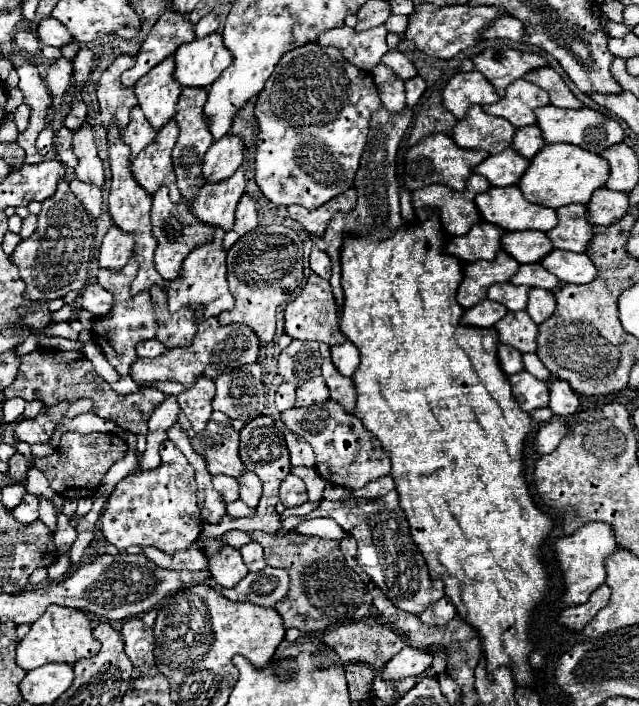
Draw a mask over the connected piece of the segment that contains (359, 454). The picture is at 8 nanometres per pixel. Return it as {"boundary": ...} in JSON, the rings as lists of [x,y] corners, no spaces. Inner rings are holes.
{"boundary":[[[326,400],[322,406],[290,408],[282,412],[282,422],[294,430],[294,434],[310,442],[316,454],[316,472],[330,484],[354,490],[390,474],[390,456],[384,452],[378,438],[370,434],[354,414],[342,412],[342,406],[334,400]]]}

